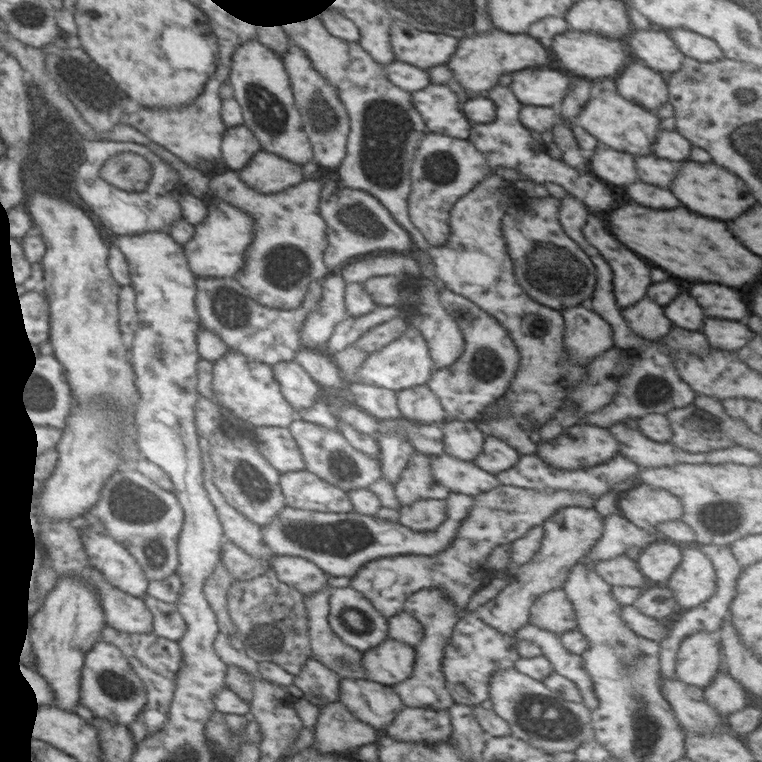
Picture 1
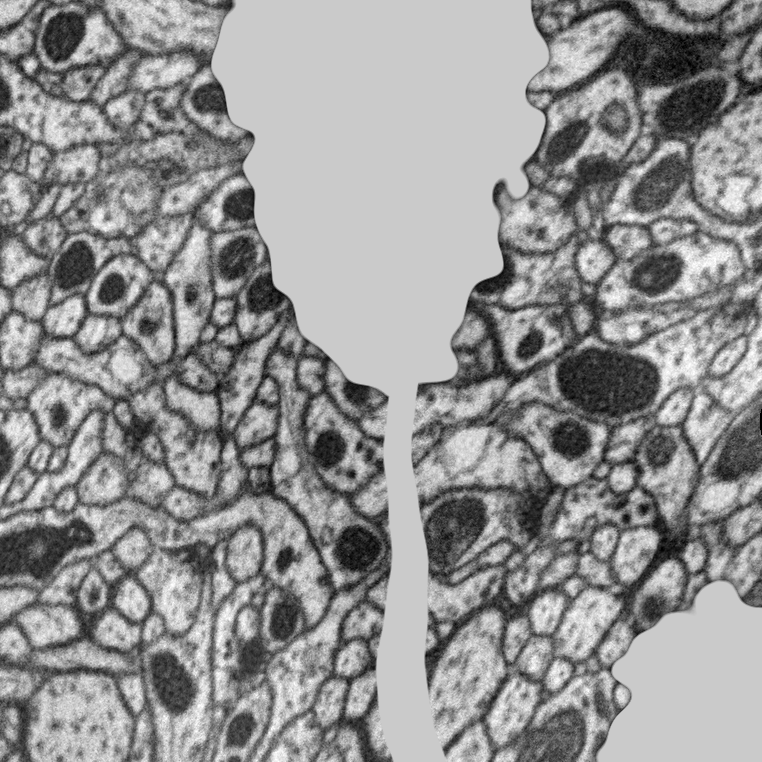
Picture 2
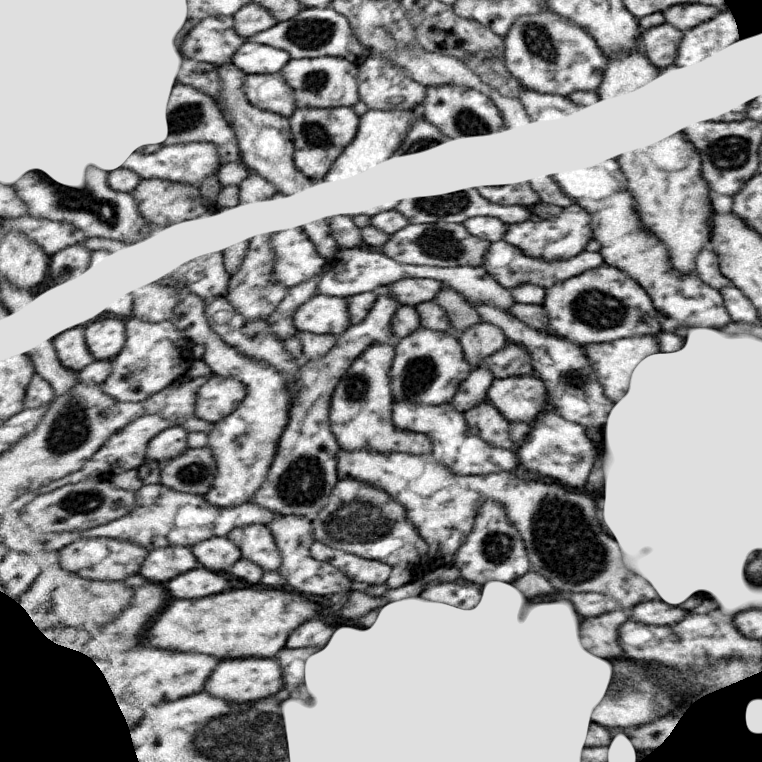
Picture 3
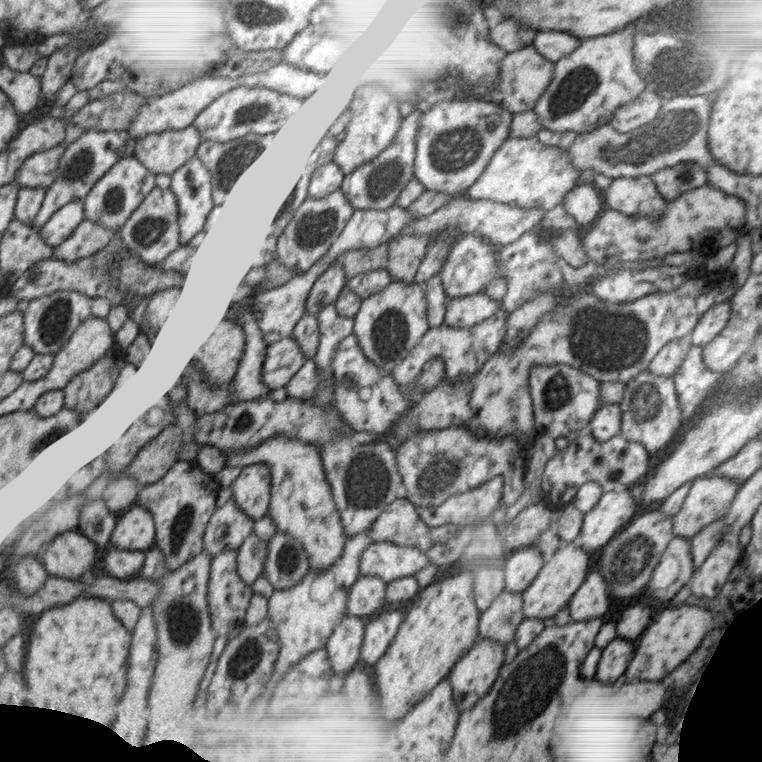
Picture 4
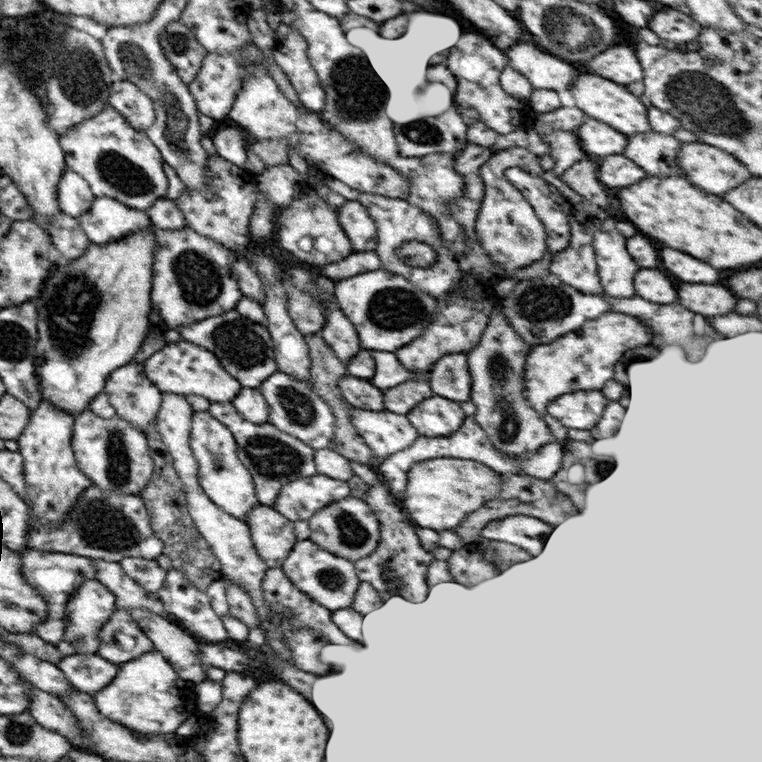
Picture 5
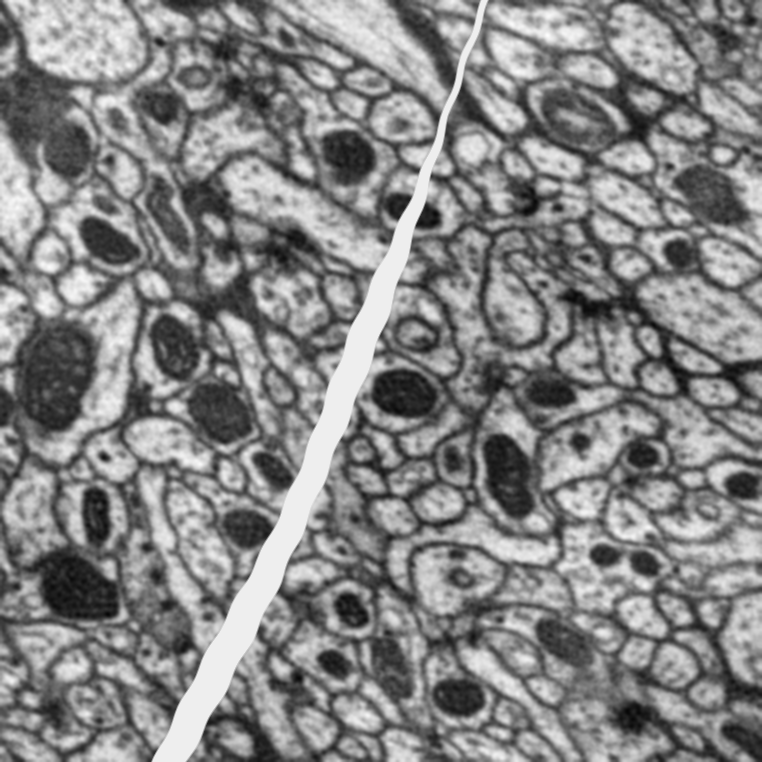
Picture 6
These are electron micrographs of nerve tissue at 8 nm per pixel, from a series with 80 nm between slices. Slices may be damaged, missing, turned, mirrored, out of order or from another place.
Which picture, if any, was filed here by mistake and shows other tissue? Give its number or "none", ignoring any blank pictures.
none

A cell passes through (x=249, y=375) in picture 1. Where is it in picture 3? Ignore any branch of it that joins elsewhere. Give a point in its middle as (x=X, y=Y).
(x=562, y=237)

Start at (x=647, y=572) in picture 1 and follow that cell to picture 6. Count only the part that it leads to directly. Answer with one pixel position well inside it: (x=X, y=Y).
(x=637, y=613)

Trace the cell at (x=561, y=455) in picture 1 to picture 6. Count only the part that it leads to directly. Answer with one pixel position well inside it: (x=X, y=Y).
(x=586, y=500)

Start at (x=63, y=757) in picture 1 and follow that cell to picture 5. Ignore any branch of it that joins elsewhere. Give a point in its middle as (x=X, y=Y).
(x=9, y=735)

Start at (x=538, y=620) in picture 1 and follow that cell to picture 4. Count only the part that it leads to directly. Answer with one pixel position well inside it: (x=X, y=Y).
(x=87, y=390)

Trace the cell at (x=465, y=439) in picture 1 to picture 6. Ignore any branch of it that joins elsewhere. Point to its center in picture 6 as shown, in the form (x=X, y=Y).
(x=440, y=504)

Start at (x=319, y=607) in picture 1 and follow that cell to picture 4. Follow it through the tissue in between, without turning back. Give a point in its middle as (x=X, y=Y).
(x=86, y=159)

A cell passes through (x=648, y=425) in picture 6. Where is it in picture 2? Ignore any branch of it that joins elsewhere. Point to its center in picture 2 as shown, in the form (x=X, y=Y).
(x=27, y=550)

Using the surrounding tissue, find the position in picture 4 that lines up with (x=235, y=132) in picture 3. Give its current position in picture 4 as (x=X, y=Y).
(x=95, y=289)

